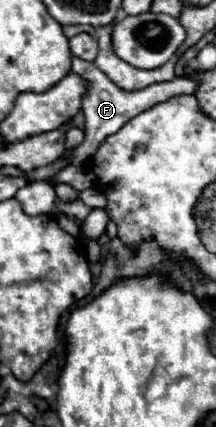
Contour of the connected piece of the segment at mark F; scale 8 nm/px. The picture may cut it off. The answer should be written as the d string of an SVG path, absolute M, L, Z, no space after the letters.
M73 58L73 68L71 68L71 72L83 76L83 78L89 80L89 84L91 84L87 96L83 98L85 140L83 140L81 146L77 146L75 150L71 150L69 156L63 156L63 158L59 158L57 162L45 166L45 168L37 168L37 170L29 172L27 178L31 178L31 180L51 180L53 174L59 172L61 168L65 168L67 164L81 166L83 162L87 162L87 160L93 156L93 152L97 152L99 144L101 144L107 136L115 134L127 120L131 120L133 116L137 116L137 114L149 110L151 106L155 106L155 104L159 104L159 102L165 102L165 100L169 100L169 98L173 98L173 96L195 94L195 92L197 92L197 86L199 86L197 80L191 80L191 78L175 78L175 80L169 80L169 82L157 82L157 84L151 84L151 86L147 86L147 88L143 88L143 90L127 92L127 90L119 88L115 82L111 82L111 80L109 80L109 78L107 78L93 62L85 62L85 60L77 60L77 58Z

